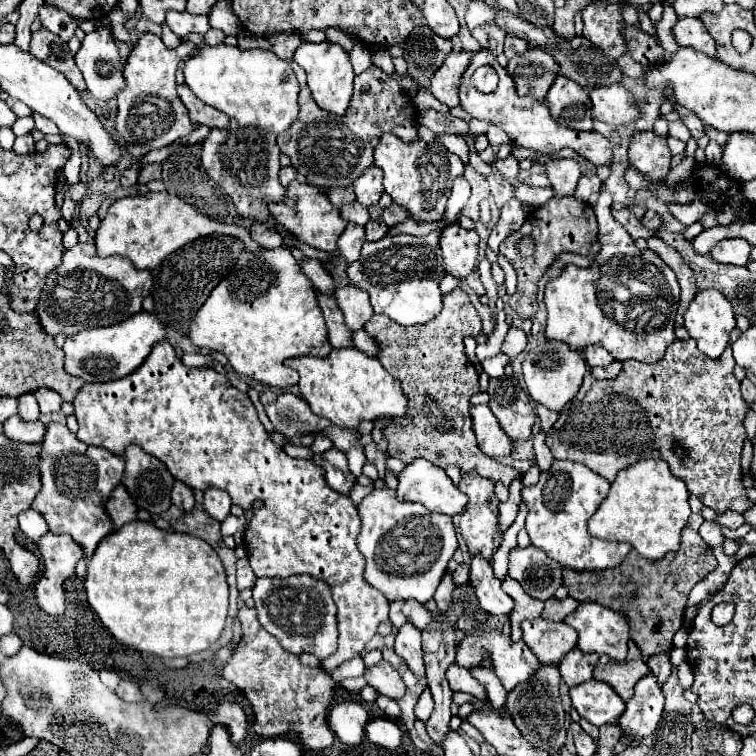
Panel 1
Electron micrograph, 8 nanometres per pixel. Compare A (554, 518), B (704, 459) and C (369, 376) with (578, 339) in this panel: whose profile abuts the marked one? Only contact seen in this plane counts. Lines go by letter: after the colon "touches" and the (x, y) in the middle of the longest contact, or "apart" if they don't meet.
A: apart
B: touches (653, 361)
C: apart

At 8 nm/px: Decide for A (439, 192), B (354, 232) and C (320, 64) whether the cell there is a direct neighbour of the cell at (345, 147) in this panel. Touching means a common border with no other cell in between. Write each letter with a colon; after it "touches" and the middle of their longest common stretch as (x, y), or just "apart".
A: touches (393, 134)
B: apart
C: touches (325, 109)

